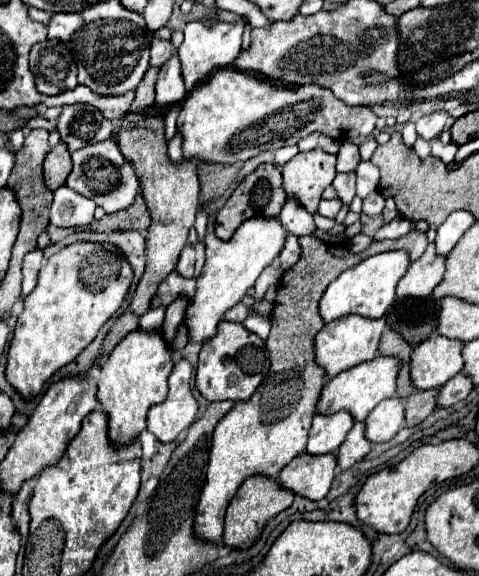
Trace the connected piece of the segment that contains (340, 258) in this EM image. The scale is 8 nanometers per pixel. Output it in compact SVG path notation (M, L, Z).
M409 231L395 241L373 241L363 253L351 253L345 243L329 245L311 237L299 237L301 259L285 271L277 285L275 309L271 313L271 333L267 337L267 351L271 355L269 373L253 393L251 399L237 403L215 427L209 453L207 477L201 489L201 497L195 509L193 531L201 541L221 543L223 517L229 501L247 477L265 475L277 477L277 473L299 453L305 451L307 431L315 415L319 393L325 385L323 371L315 365L313 337L323 327L319 317L319 299L327 285L335 281L345 269L361 263L363 259L403 249L413 263L427 249L427 235L421 231Z

